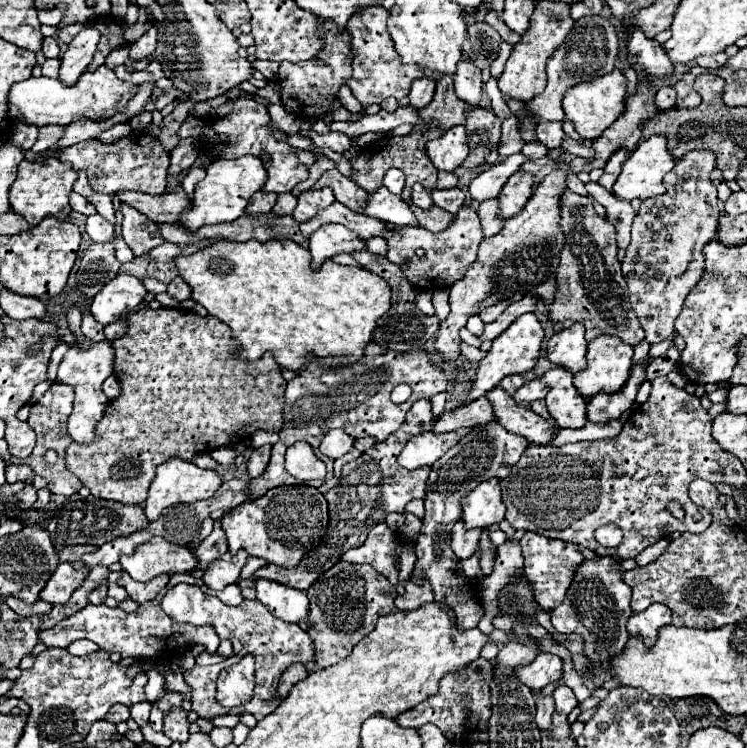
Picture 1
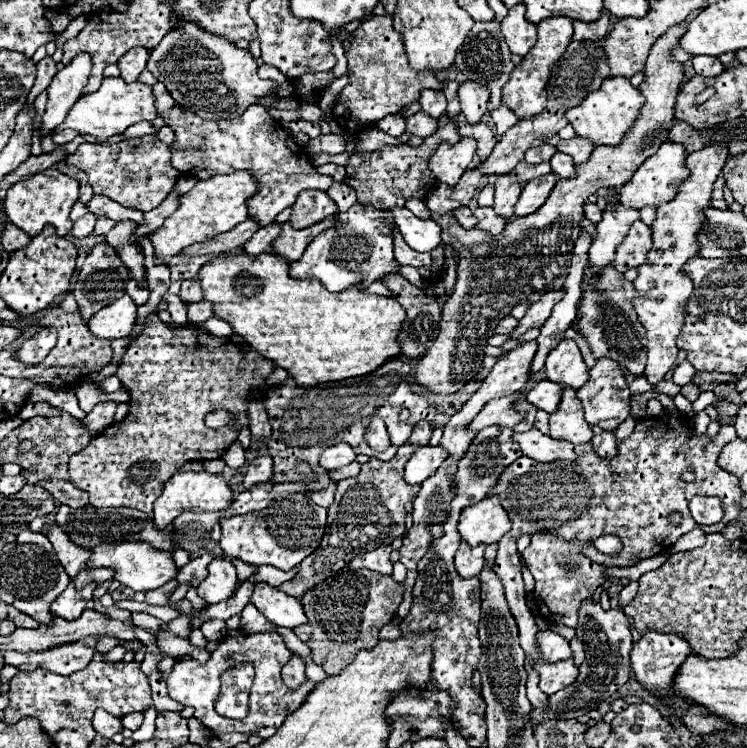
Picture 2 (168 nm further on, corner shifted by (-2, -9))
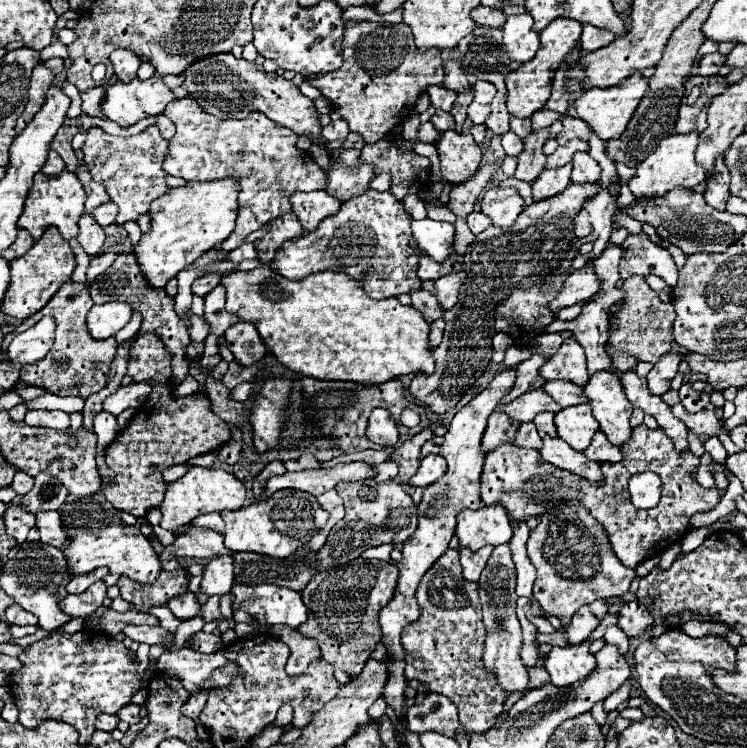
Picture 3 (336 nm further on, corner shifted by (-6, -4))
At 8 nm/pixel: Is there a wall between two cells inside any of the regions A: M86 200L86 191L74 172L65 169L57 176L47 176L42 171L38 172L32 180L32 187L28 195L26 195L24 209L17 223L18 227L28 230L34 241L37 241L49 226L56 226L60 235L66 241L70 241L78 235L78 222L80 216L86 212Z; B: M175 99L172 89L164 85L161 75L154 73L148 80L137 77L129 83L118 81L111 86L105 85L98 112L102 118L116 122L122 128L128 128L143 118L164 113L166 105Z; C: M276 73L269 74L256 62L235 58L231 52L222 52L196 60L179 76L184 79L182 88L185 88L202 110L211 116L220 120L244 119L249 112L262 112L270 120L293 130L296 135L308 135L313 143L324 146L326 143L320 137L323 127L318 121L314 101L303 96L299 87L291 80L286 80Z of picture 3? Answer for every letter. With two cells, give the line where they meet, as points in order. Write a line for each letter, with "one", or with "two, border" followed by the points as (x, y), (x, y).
A: one
B: one
C: one

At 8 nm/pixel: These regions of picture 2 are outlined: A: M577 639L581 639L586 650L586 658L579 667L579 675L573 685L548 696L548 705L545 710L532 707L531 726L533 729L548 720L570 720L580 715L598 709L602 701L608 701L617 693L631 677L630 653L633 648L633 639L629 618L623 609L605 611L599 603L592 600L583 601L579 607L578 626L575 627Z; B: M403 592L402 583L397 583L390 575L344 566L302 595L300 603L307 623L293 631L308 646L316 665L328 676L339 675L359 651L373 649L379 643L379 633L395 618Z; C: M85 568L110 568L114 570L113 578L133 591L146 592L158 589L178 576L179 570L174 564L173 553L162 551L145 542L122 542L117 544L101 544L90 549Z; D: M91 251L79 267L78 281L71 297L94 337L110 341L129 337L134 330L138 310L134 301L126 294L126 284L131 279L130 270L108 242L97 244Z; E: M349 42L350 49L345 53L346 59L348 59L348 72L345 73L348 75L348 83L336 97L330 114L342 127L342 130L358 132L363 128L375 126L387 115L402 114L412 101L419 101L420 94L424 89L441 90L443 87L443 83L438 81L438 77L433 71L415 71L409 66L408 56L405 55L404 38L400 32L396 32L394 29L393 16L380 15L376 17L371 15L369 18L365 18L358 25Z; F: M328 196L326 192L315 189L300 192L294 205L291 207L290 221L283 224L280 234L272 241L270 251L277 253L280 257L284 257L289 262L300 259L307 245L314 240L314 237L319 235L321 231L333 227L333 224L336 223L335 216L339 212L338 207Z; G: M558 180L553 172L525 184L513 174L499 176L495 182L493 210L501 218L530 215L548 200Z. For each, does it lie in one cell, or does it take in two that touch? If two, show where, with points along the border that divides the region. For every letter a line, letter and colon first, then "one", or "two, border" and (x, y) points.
A: one
B: one
C: one
D: two, border (125, 294), (103, 306), (87, 322)
E: one
F: two, border (334, 216), (331, 214), (314, 224), (298, 229), (289, 221)
G: two, border (524, 184), (513, 206), (514, 216)

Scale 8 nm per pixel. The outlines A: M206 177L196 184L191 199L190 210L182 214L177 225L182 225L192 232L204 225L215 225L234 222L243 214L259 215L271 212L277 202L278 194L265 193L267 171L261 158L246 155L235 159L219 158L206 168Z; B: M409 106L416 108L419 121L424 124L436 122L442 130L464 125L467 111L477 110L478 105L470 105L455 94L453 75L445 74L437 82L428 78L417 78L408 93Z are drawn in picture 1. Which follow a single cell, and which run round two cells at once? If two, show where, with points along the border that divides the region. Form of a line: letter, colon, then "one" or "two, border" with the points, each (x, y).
A: two, border (262, 189), (258, 189), (249, 198), (245, 212)
B: two, border (437, 82), (432, 99), (427, 105), (417, 111)

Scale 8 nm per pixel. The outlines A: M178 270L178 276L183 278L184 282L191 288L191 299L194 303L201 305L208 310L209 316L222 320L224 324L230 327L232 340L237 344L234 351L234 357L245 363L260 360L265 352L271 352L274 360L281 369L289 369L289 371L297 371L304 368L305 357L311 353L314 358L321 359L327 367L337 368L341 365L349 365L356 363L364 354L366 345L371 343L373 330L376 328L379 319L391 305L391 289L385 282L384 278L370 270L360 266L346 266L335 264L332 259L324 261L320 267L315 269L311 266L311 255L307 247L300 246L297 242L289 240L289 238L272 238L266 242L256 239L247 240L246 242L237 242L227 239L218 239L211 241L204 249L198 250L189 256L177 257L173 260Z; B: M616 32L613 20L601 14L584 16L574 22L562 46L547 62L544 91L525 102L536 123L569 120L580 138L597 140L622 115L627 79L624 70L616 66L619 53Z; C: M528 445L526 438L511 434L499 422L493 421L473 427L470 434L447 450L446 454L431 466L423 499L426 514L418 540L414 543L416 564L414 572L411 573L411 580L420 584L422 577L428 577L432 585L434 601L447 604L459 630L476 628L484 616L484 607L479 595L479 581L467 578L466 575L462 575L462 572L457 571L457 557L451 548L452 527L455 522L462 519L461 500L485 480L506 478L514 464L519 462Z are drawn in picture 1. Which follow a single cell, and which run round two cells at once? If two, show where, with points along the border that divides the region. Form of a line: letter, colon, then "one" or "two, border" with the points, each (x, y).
A: one
B: two, border (616, 66), (604, 75), (571, 86), (564, 93), (561, 107), (566, 119)
C: one

